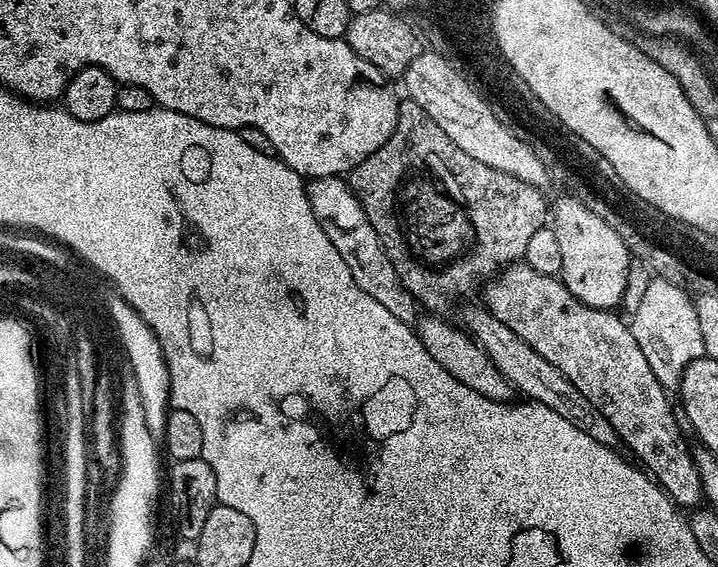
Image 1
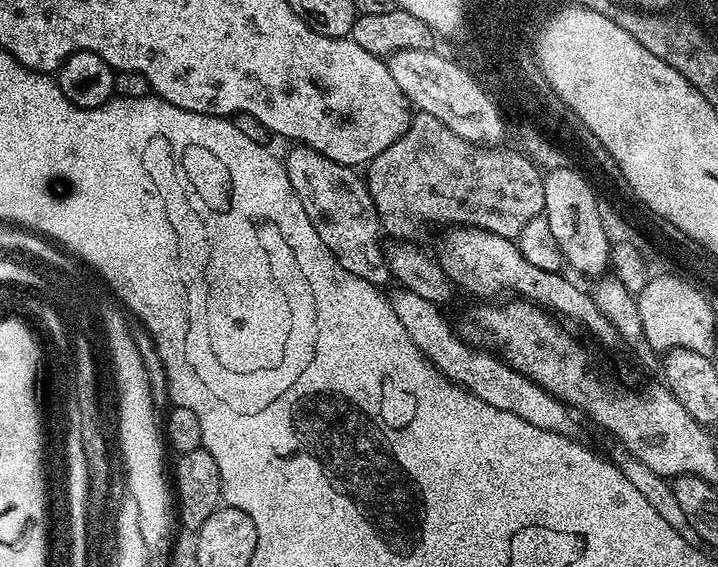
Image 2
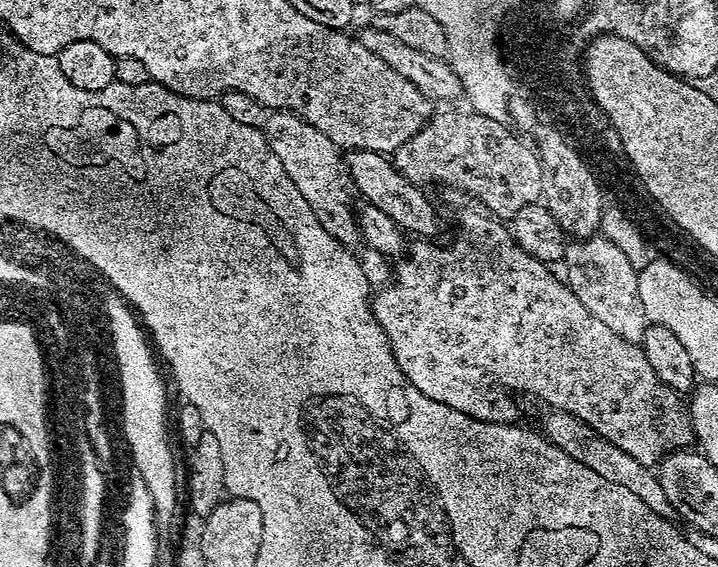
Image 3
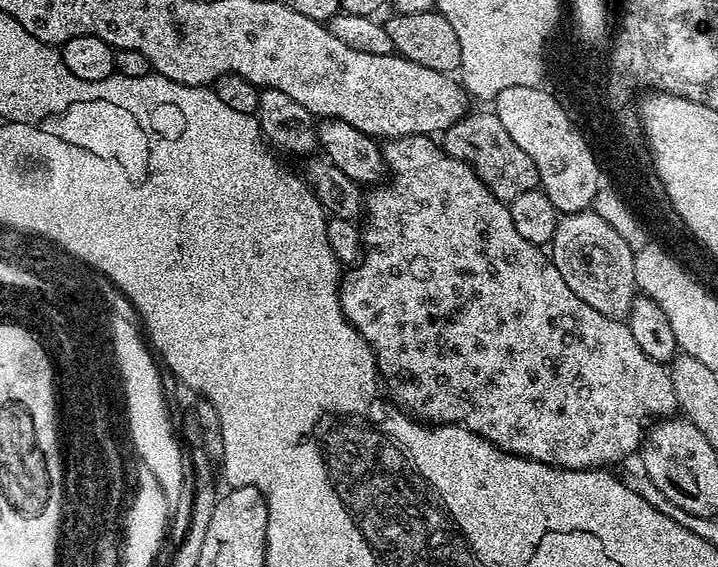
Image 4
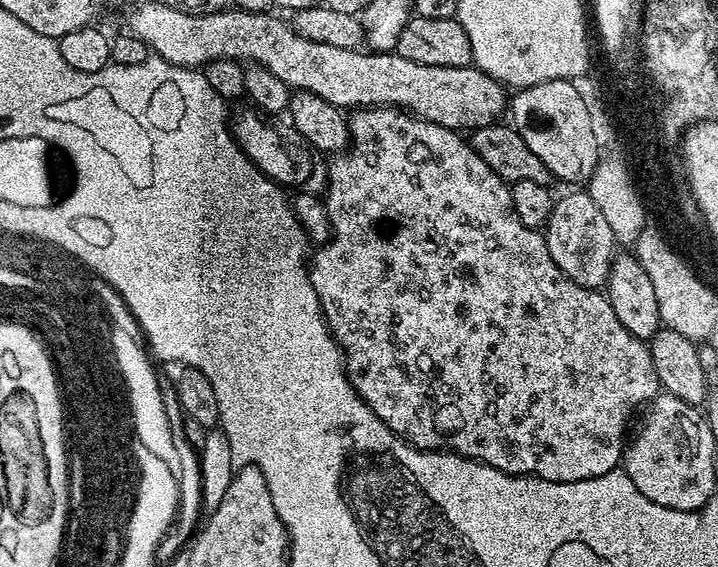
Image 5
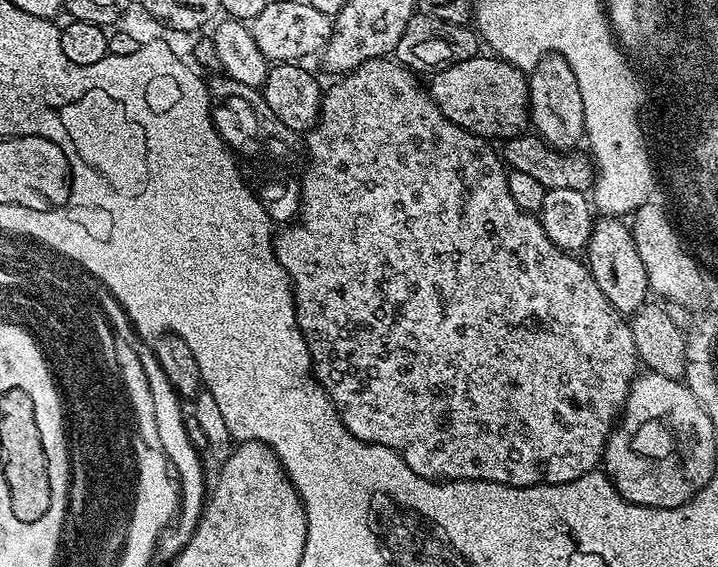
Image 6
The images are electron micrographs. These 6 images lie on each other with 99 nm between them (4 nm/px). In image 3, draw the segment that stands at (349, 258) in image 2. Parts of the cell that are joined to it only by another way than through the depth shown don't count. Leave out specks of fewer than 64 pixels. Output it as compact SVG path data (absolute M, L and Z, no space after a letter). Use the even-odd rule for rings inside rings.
M269 111L268 121L262 131L270 150L274 150L278 162L282 162L282 170L290 174L290 182L298 186L298 191L302 198L306 198L310 210L314 210L314 218L318 218L322 230L326 230L326 234L340 245L352 246L352 243L357 243L360 240L360 228L356 225L356 213L354 203L352 204L354 189L341 149L337 148L334 142L330 142L330 138L326 138L326 134L318 130L318 126L310 126L310 122L303 120L296 112Z

